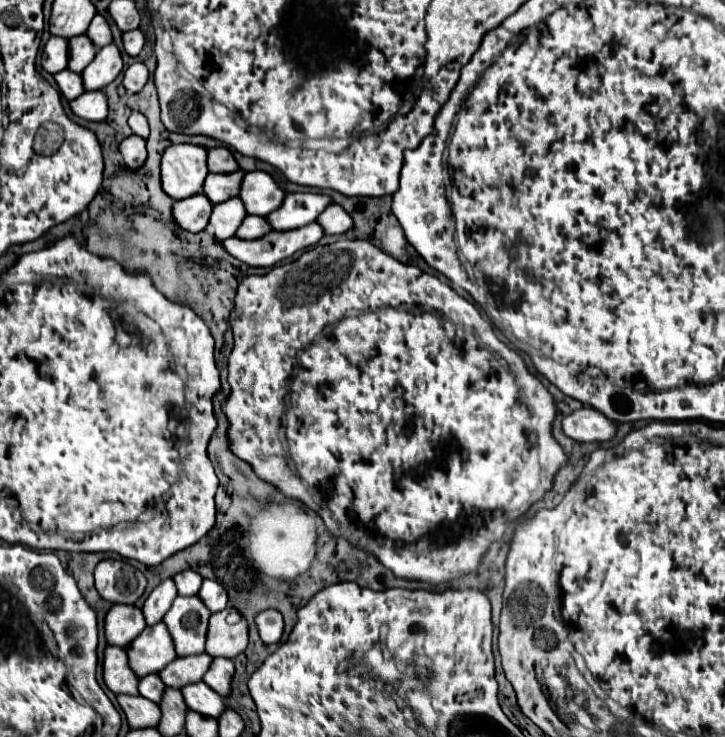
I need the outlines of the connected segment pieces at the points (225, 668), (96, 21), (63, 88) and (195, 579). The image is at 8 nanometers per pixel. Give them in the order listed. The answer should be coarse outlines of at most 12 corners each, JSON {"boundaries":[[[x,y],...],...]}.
{"boundaries":[[[213,659],[203,681],[221,697],[229,695],[235,667]],[[95,15],[87,37],[101,49],[111,43],[111,29]],[[67,69],[55,75],[59,93],[73,101],[83,93],[83,79]],[[195,571],[173,577],[179,595],[197,595],[203,577]]]}

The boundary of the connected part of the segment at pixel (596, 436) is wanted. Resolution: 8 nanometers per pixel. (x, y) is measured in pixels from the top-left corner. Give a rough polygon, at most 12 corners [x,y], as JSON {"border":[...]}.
{"border":[[593,407],[565,415],[561,429],[579,443],[609,441],[615,423]]}

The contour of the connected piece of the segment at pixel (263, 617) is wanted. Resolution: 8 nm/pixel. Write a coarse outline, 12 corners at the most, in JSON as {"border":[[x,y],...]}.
{"border":[[265,609],[255,615],[263,643],[279,643],[283,617]]}

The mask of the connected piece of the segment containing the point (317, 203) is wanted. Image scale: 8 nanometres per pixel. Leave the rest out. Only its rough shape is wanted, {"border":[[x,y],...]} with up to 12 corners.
{"border":[[289,193],[265,221],[273,231],[313,223],[327,195]]}

